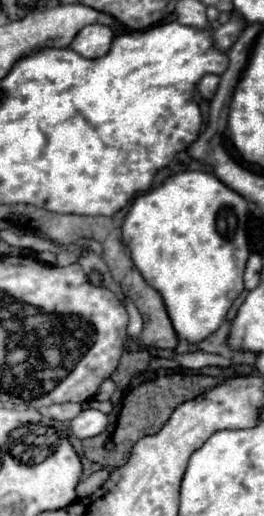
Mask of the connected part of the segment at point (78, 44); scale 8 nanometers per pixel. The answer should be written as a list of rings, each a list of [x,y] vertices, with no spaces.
[[[94,23],[94,25],[86,25],[74,37],[74,41],[70,43],[70,49],[86,59],[96,59],[108,53],[112,39],[114,39],[114,31],[110,27]]]

